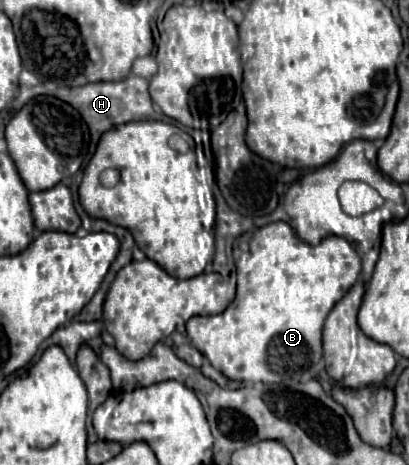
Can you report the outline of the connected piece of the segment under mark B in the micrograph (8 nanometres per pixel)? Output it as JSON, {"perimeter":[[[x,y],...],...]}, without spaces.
{"perimeter":[[[276,221],[239,237],[233,246],[233,258],[237,273],[234,301],[224,313],[188,319],[189,342],[214,369],[234,381],[280,383],[284,377],[302,379],[322,359],[322,327],[326,315],[358,279],[358,253],[342,237],[326,237],[318,245],[308,245],[294,235],[288,223]]]}

